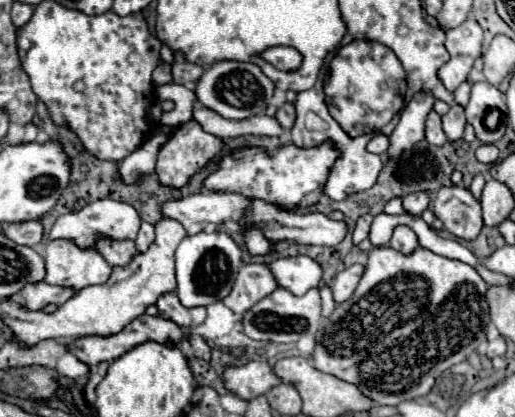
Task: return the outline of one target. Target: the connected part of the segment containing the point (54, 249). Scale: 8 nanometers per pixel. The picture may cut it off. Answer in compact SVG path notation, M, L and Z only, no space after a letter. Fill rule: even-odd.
M51 240L45 248L47 284L71 286L81 290L93 284L105 284L111 266L95 248L81 248L73 240Z

